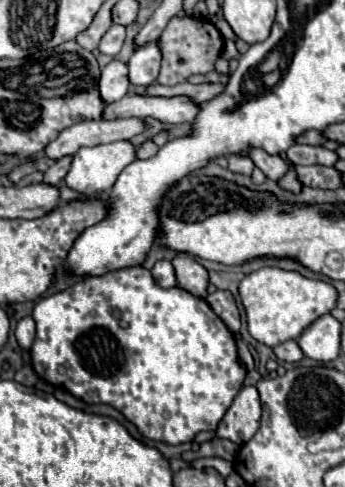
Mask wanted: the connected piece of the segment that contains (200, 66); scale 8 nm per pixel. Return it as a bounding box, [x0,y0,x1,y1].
[159,17,223,85]

